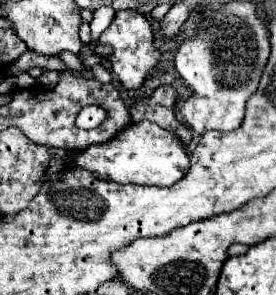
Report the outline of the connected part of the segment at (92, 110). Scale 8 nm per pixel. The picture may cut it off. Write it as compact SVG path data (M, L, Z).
M86 105L76 117L75 124L81 129L93 129L98 127L106 118L106 109L98 105Z

